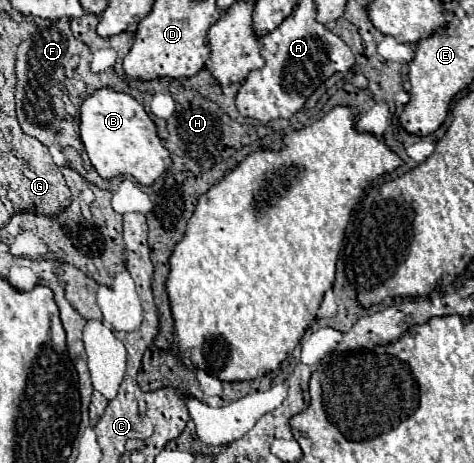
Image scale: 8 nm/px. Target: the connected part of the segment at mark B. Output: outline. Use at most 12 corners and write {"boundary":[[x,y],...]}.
{"boundary":[[101,87],[79,133],[103,179],[151,185],[171,165],[135,97]]}

